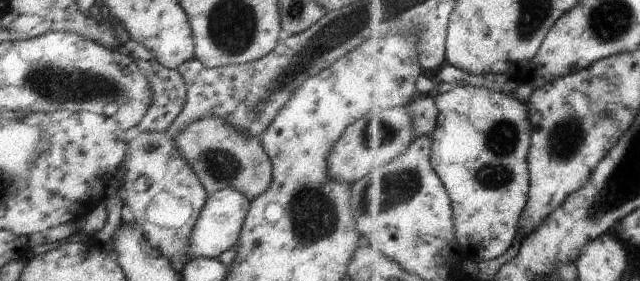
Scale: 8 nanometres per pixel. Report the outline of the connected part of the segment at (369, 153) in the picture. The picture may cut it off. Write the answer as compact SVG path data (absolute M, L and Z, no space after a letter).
M407 107L373 111L353 122L334 143L328 156L329 177L351 186L355 181L376 169L386 168L395 158L400 158L416 141L416 128Z

